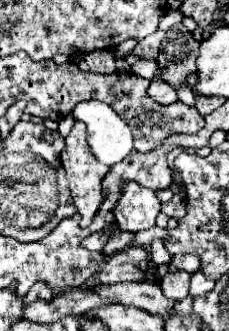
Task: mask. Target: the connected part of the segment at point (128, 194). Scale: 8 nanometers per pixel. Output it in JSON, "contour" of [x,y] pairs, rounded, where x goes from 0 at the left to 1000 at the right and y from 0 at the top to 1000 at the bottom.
{"contour":[[[585,547],[541,565],[541,583],[498,625],[498,656],[524,692],[576,704],[664,692],[681,680],[690,644],[699,644],[699,601],[681,595],[681,583]]]}

